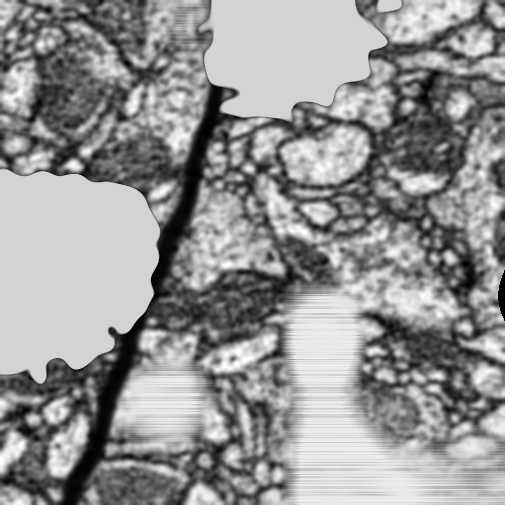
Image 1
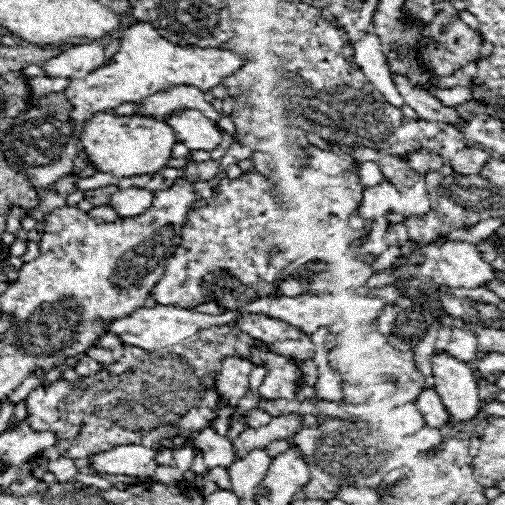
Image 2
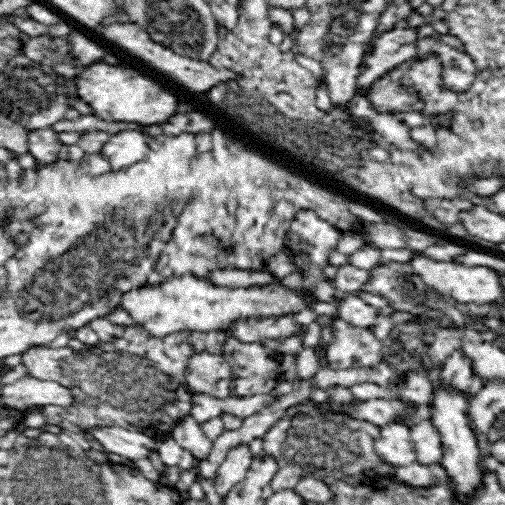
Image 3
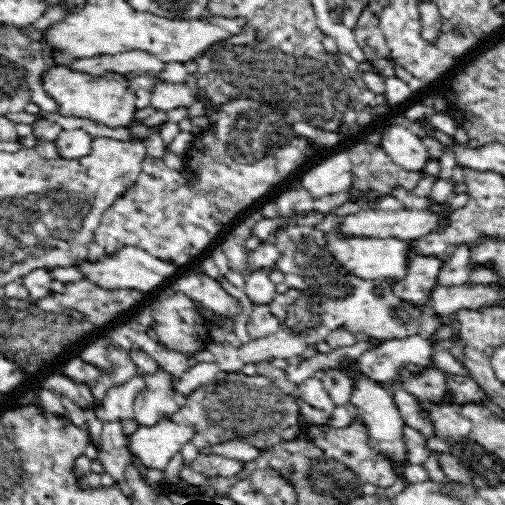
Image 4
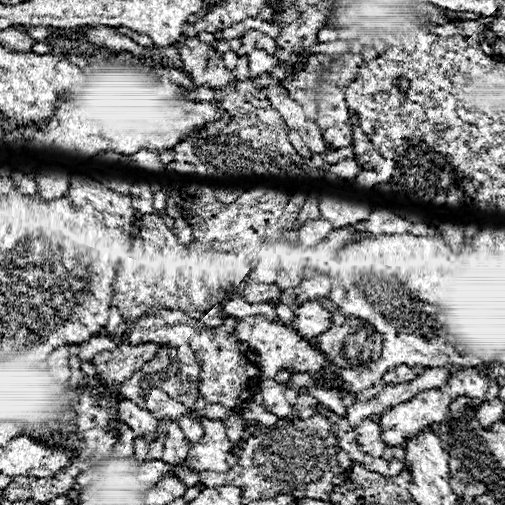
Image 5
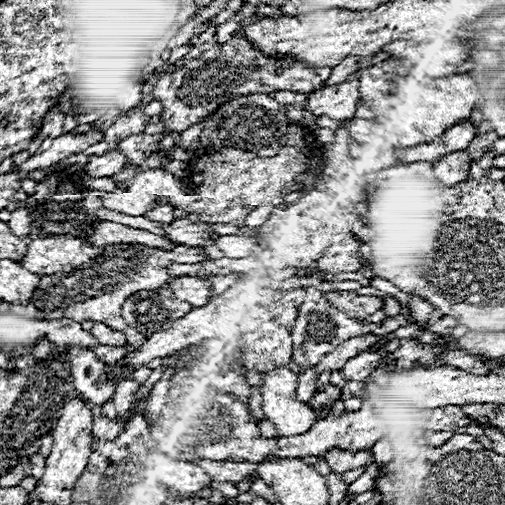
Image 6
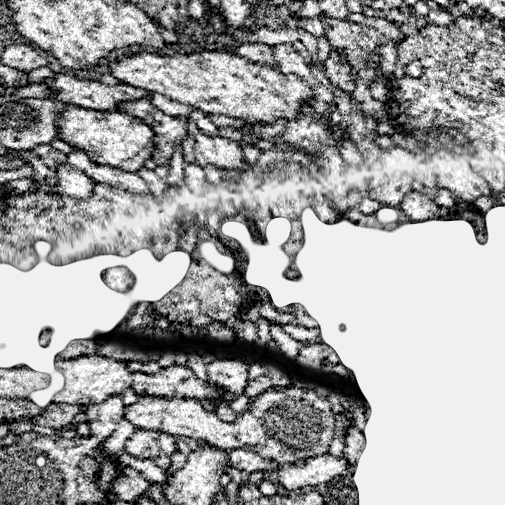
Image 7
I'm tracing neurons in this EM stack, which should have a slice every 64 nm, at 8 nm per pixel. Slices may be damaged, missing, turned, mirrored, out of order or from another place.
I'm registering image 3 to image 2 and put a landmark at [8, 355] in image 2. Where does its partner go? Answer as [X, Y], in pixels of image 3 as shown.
[11, 318]

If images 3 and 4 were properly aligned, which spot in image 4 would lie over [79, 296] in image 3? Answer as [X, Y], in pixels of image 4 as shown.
[13, 252]

